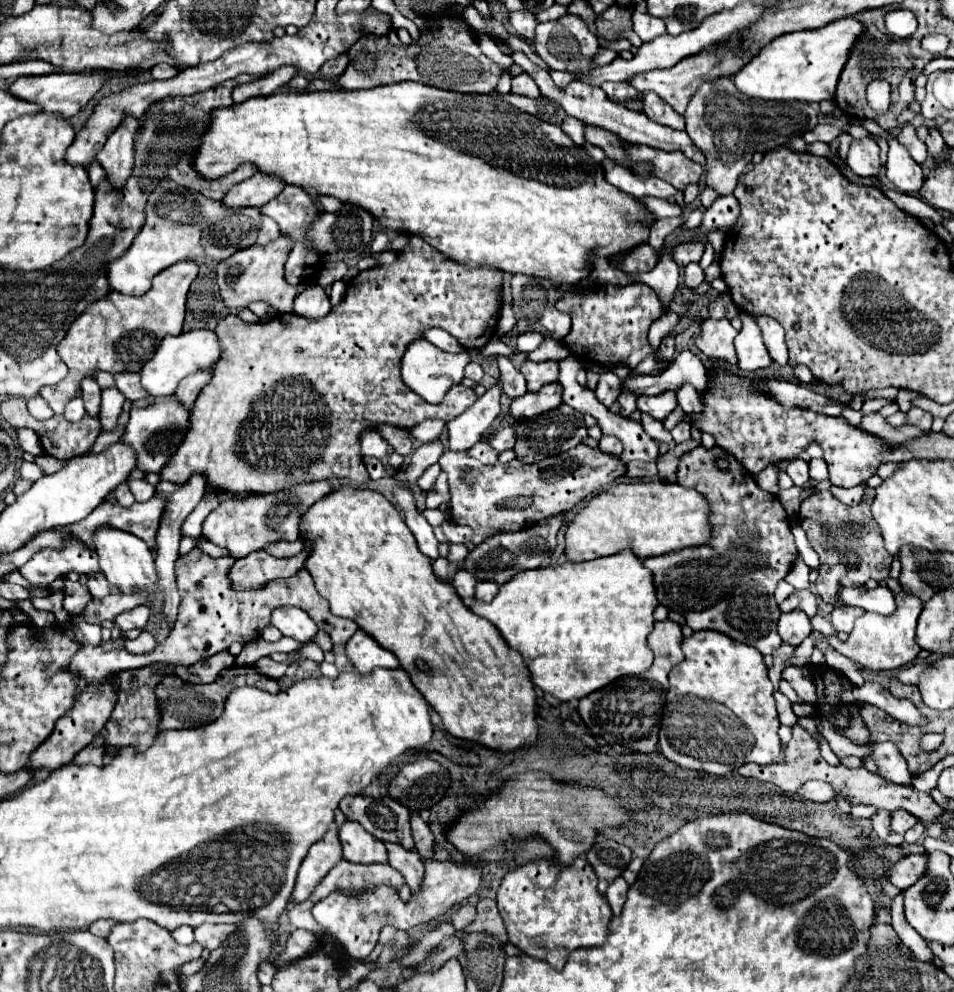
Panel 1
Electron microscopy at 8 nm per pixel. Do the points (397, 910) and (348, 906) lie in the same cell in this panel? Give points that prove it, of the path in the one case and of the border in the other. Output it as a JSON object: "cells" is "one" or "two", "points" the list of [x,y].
{"cells":"one","points":[[373,906]]}

